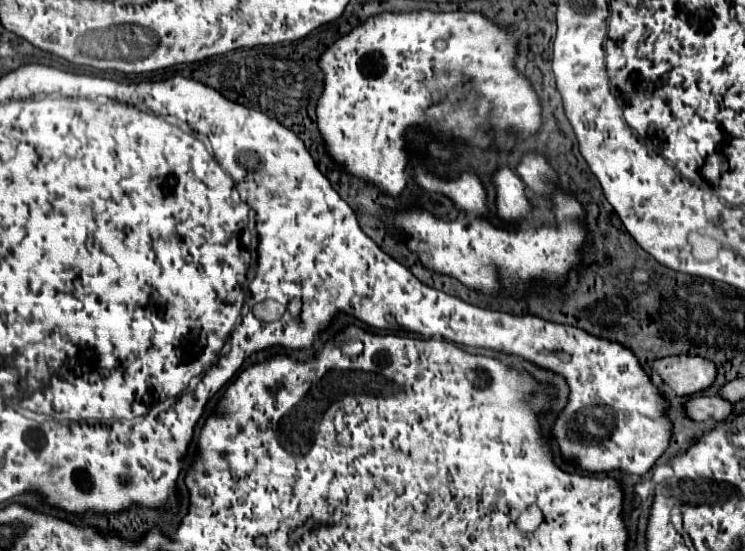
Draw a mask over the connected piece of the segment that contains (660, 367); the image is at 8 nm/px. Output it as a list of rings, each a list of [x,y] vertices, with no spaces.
[[[663,357],[653,361],[653,371],[659,375],[663,385],[671,387],[679,397],[691,397],[703,389],[707,389],[715,381],[715,365],[711,361],[703,361],[701,357]]]

